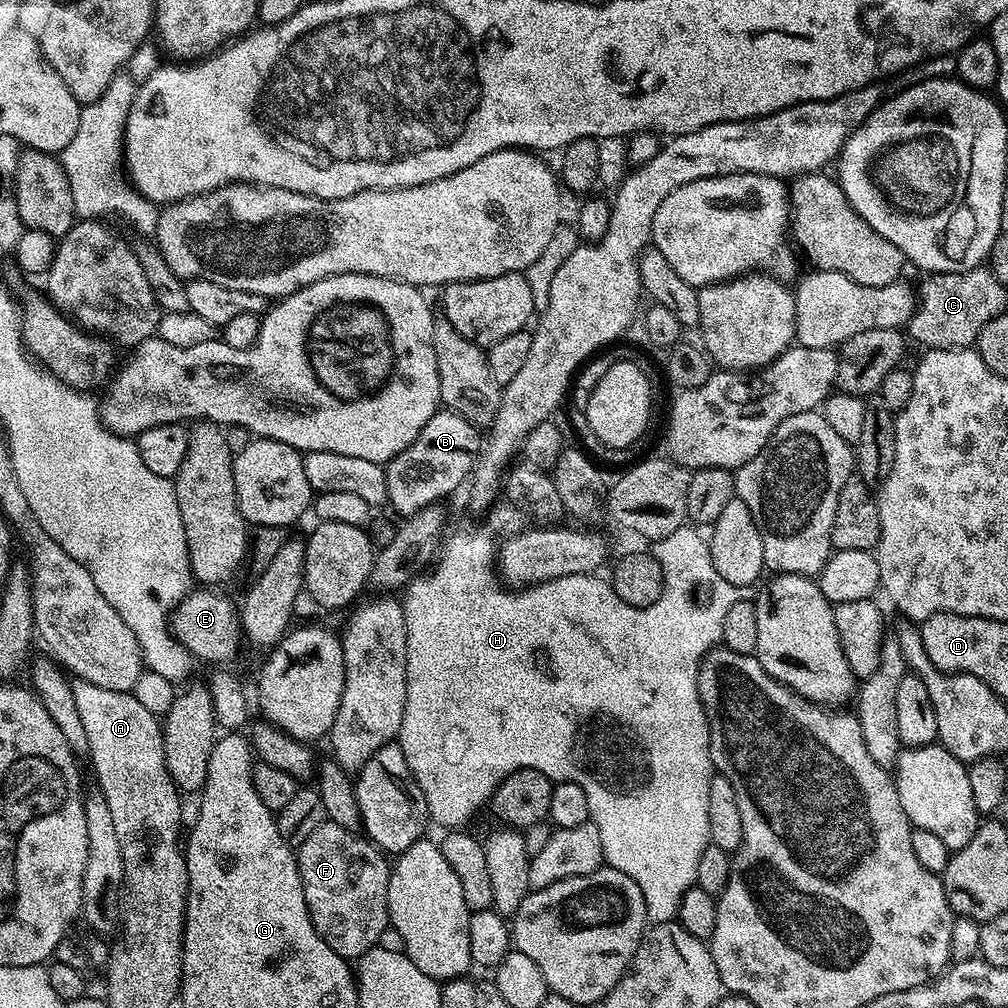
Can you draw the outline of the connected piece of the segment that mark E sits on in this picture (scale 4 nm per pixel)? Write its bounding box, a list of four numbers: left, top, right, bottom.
[169,588,242,662]

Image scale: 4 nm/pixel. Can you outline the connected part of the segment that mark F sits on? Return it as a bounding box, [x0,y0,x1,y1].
[296,822,390,958]

